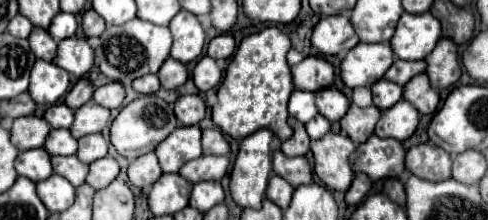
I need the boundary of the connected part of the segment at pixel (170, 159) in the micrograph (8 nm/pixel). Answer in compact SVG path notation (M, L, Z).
M199 125L177 127L155 149L163 173L177 173L183 163L201 157L201 129Z

